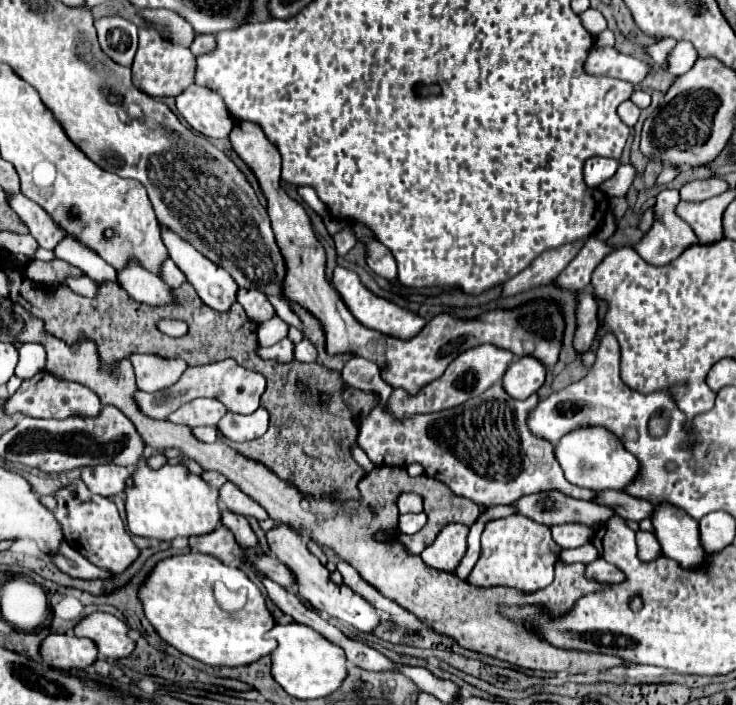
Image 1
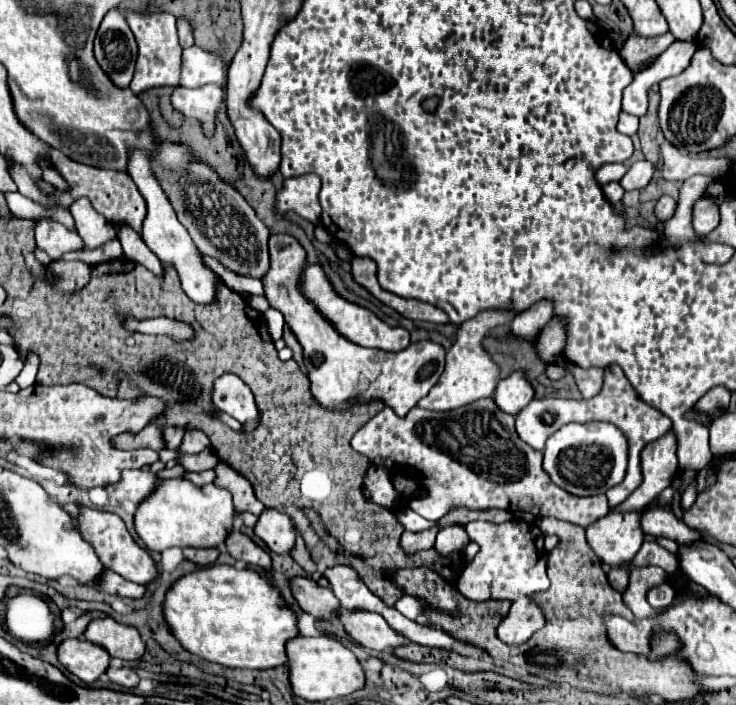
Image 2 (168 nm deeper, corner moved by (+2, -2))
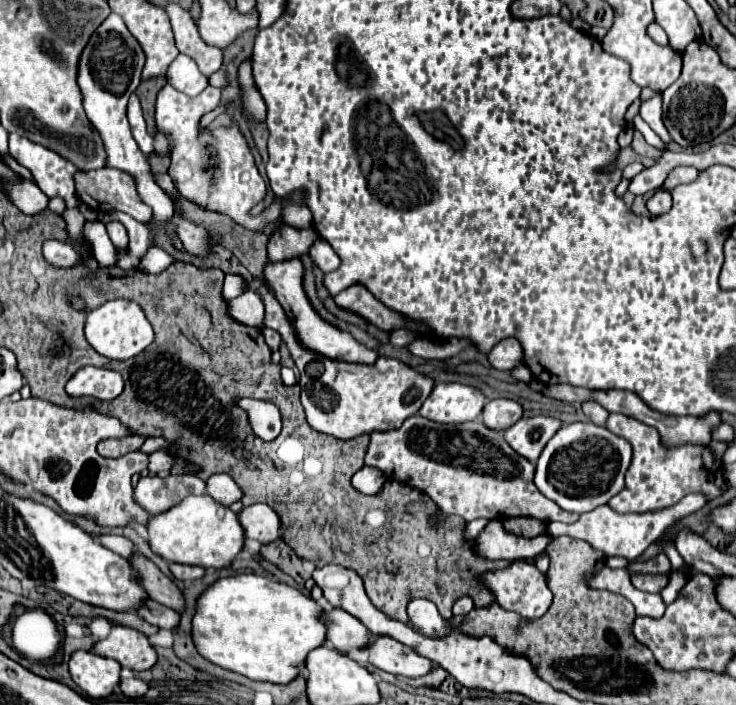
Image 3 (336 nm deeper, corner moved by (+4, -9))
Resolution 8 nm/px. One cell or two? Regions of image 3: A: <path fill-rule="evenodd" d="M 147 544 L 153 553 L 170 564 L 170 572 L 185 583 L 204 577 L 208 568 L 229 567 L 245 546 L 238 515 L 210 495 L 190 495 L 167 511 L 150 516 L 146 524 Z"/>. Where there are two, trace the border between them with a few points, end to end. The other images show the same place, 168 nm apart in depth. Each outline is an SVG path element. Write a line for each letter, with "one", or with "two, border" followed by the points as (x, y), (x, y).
A: two, border (169, 563), (196, 564), (206, 569)

